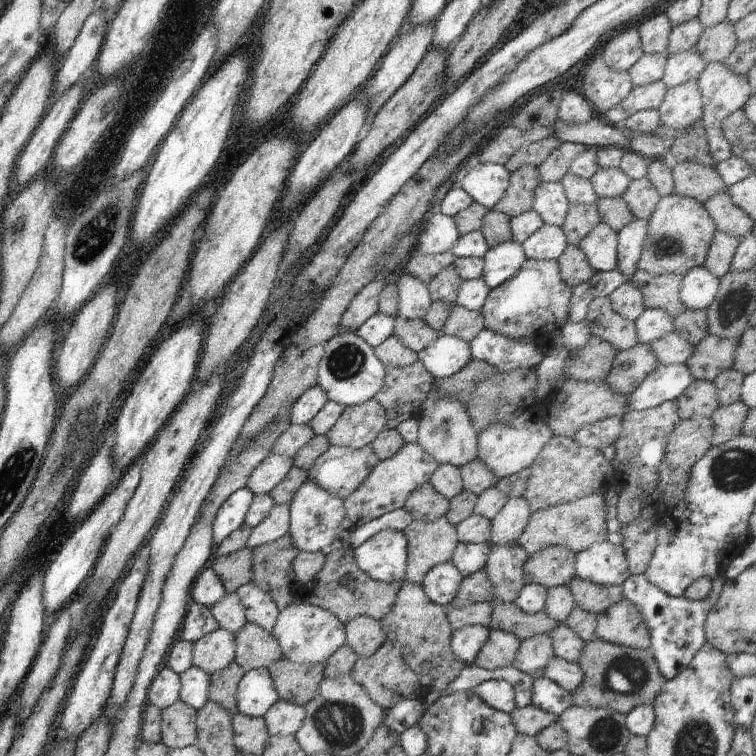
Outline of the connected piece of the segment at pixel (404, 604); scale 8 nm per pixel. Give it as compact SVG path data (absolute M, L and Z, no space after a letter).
M408 581L401 584L396 602L381 620L381 625L386 639L400 647L403 658L421 676L420 683L426 689L434 688L442 692L454 678L460 676L464 668L470 668L470 665L458 660L451 649L453 630L444 607L434 604L426 596L421 584Z

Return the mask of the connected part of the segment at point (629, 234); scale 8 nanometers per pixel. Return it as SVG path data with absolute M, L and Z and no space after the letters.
M636 218L617 232L616 270L624 274L626 283L630 283L634 272L638 270L638 261L642 256L646 238L648 238L648 221Z

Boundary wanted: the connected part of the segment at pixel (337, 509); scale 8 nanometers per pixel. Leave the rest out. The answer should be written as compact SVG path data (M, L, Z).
M307 479L297 488L292 502L288 505L290 511L289 533L299 551L330 554L344 545L348 545L353 524L346 516L344 501L320 488L318 484Z

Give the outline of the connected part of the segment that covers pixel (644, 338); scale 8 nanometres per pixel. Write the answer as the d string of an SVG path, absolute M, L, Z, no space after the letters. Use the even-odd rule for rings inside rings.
M645 308L638 320L635 320L638 342L648 345L664 338L674 331L674 318L660 308Z

